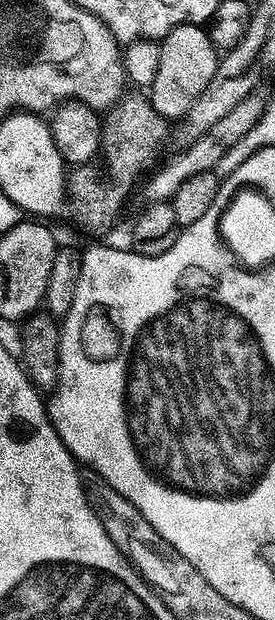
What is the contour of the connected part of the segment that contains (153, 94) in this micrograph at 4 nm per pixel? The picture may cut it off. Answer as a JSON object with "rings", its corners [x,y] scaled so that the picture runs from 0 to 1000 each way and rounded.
{"rings":[[[669,37],[600,61],[582,65],[575,110],[553,135],[535,142],[535,161],[604,195],[644,195],[716,161],[731,145],[782,124],[796,100],[796,82],[764,63],[764,52],[742,42],[709,37]]]}

